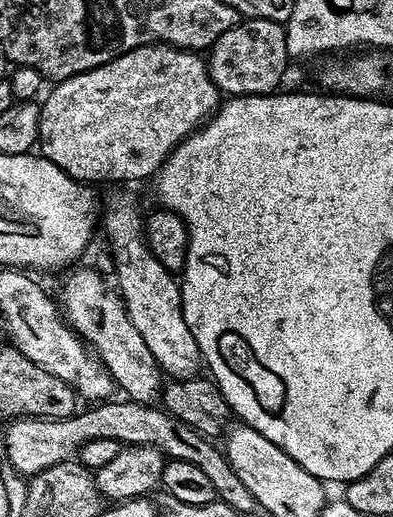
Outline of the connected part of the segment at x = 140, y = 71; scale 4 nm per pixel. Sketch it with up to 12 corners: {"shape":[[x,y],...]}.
{"shape":[[158,43],[58,82],[37,149],[80,183],[154,178],[221,104]]}

